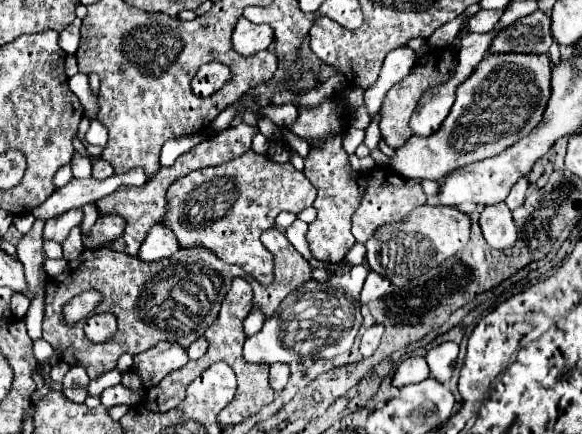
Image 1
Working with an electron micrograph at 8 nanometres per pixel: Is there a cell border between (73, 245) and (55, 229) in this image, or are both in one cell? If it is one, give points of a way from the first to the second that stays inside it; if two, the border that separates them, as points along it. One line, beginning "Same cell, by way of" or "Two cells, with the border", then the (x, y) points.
Two cells, with the border (62, 245), (66, 241), (66, 238), (68, 238), (69, 233), (74, 229), (74, 226), (80, 225)

